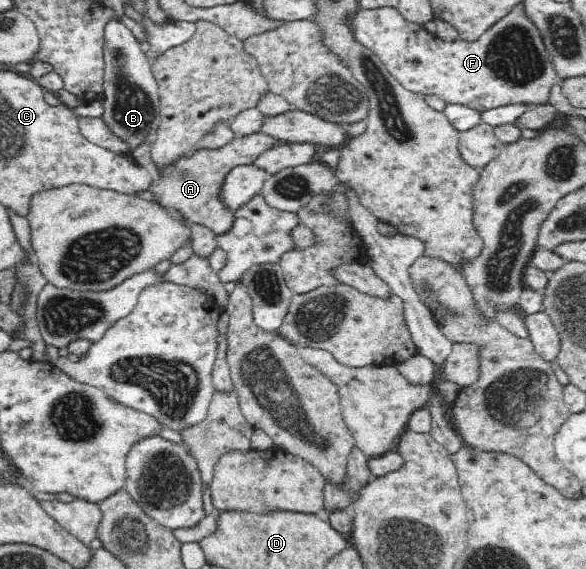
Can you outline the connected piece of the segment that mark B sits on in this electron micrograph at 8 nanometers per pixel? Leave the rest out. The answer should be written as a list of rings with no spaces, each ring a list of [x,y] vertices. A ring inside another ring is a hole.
[[[110,19],[104,25],[104,93],[101,96],[102,118],[110,130],[128,143],[134,150],[144,142],[151,141],[161,122],[159,87],[151,62],[146,57],[144,45],[122,24]]]

